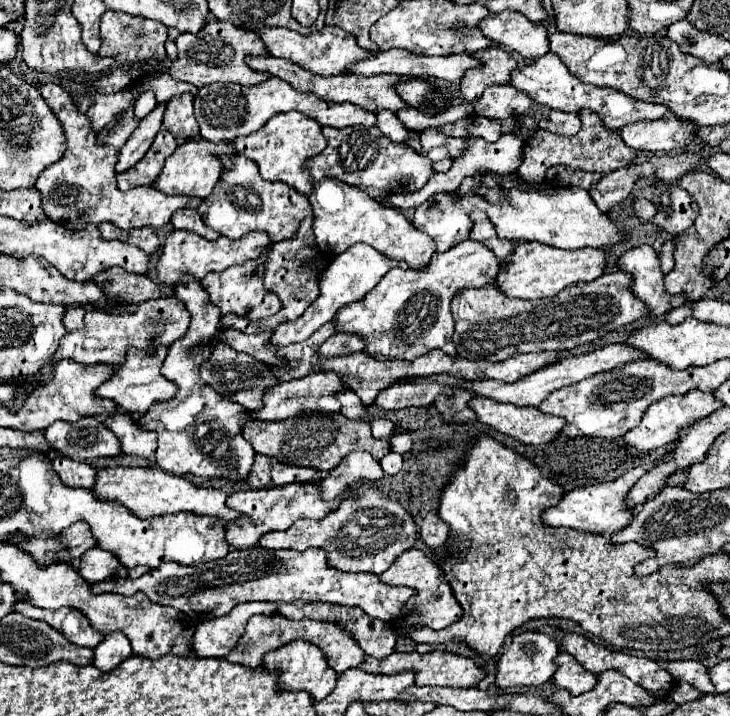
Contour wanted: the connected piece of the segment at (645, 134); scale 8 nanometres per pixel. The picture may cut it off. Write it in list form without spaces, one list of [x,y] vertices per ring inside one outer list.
[[[662,117],[656,121],[638,121],[620,129],[624,143],[636,151],[676,151],[692,143],[696,137],[696,125],[678,117]]]

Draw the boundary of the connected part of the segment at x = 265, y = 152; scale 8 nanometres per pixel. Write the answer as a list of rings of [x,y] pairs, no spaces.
[[[288,111],[288,113],[276,113],[264,127],[260,127],[256,133],[248,137],[234,139],[234,149],[240,155],[246,155],[248,159],[256,161],[260,167],[260,175],[266,181],[280,181],[296,189],[300,195],[310,195],[314,187],[314,179],[310,171],[306,169],[306,159],[318,155],[326,147],[326,139],[320,131],[320,125],[308,117],[304,117],[300,111]]]

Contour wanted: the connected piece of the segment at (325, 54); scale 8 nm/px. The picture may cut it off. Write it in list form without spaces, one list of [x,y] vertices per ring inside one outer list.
[[[272,27],[272,29],[260,29],[258,37],[262,39],[262,43],[266,45],[266,49],[268,49],[268,53],[272,57],[288,59],[288,61],[304,67],[306,71],[312,71],[312,73],[318,73],[318,75],[326,75],[326,77],[344,73],[348,65],[372,57],[370,51],[360,49],[356,45],[356,37],[354,35],[348,35],[340,27],[324,27],[322,31],[314,31],[312,35],[300,35],[300,33],[292,31],[292,29]]]

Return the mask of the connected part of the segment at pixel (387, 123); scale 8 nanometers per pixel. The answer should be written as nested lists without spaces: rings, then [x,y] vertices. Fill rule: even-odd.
[[[380,111],[376,117],[378,117],[378,123],[376,123],[378,129],[380,129],[388,139],[392,139],[392,141],[396,141],[396,143],[404,143],[404,141],[410,139],[410,137],[412,137],[412,139],[420,137],[418,131],[406,129],[392,111]]]

